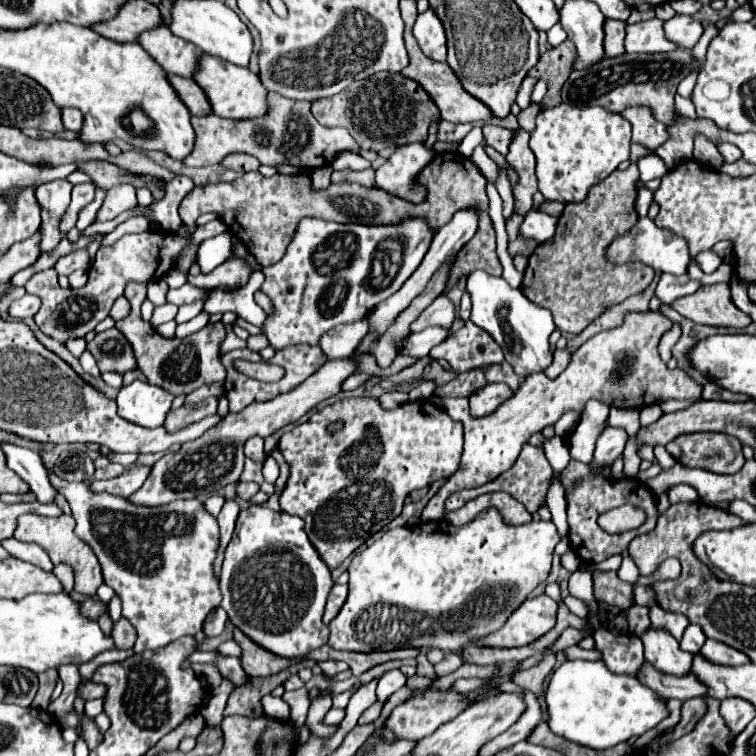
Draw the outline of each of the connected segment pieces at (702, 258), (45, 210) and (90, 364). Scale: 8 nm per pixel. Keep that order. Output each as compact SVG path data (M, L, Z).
M707 249L707 251L701 251L697 257L695 257L695 263L699 265L699 269L703 271L703 273L715 273L719 267L721 267L721 263L723 263L723 259L717 255L717 253L713 253L711 249Z
M51 181L37 187L37 201L41 203L41 231L45 231L41 239L41 251L51 251L57 247L61 233L59 233L59 221L69 207L71 195L69 195L69 181Z
M85 351L85 353L81 355L79 363L81 363L81 367L83 367L85 373L89 373L89 375L93 375L93 377L99 377L99 375L101 375L99 369L97 369L97 363L95 363L95 359L93 359L93 355L91 355L89 351Z

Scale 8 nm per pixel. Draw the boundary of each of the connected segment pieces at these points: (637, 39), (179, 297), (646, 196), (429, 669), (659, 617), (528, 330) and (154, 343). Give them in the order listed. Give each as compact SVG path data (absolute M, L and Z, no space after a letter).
M649 19L627 25L627 53L667 53L677 49L663 33L663 21Z
M185 283L179 289L169 289L167 291L167 303L173 303L173 305L185 305L185 303L197 301L201 297L209 297L209 291L205 291L201 287L193 287L189 283Z
M639 188L635 203L635 209L640 217L647 216L648 209L653 202L653 192L647 188Z
M423 647L423 649L420 650L419 655L417 656L417 675L421 676L427 676L430 678L435 678L435 671L434 671L434 665L431 664L427 660L427 653L431 651L434 648L431 647Z
M658 604L654 605L655 619L651 620L654 629L667 629L675 635L675 639L681 639L685 627L689 625L689 619L681 613L665 611Z
M485 271L469 273L465 291L473 301L471 321L485 329L501 345L505 359L513 365L515 373L525 377L551 365L553 353L549 349L549 335L555 331L555 323L549 309L531 303L525 295L521 295L521 289L513 289L503 277L493 277Z
M127 283L123 295L131 303L131 313L125 319L117 321L115 327L133 345L139 369L143 371L147 381L167 389L173 395L191 393L205 383L223 381L225 379L225 367L221 363L221 343L225 339L225 325L221 321L219 323L209 323L201 331L197 331L193 335L187 335L185 339L177 339L177 337L165 339L163 335L159 335L151 327L151 323L141 319L141 303L145 301L145 291L147 291L145 283Z

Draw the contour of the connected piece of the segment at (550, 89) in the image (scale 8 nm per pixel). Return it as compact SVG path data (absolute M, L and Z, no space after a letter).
M565 39L559 47L541 55L539 63L529 71L531 77L547 81L547 109L561 105L561 87L571 73L575 53L573 41Z

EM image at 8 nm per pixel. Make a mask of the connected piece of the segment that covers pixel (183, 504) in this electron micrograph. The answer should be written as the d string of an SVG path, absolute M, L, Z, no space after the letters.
M55 473L49 475L51 485L67 499L71 515L77 521L77 535L89 543L103 567L103 579L121 599L121 615L133 623L137 631L135 653L147 649L161 649L171 641L195 635L203 629L209 611L221 603L219 581L213 579L213 551L217 551L217 519L209 515L199 499L177 499L159 507L143 507L131 503L127 497L111 493L95 493L87 483L69 483Z

